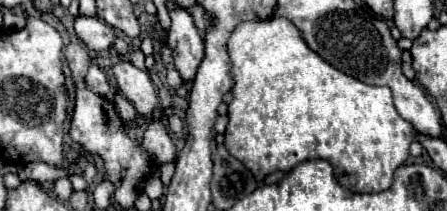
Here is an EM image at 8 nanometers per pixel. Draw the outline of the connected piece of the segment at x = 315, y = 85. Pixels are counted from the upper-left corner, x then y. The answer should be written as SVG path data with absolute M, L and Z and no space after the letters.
M270 17L270 19L252 19L252 21L242 21L238 23L238 27L234 27L234 31L228 37L228 55L230 55L230 63L232 63L232 79L234 79L234 87L232 87L232 103L228 105L228 117L230 123L226 127L226 147L230 151L230 155L234 155L238 161L242 161L252 175L256 177L256 181L262 181L268 173L272 171L290 171L292 167L296 167L302 161L308 159L326 159L332 167L334 167L334 175L340 181L342 187L356 191L356 193L380 193L386 191L392 183L392 175L394 171L408 159L408 149L412 141L418 141L418 131L414 129L414 125L406 119L402 119L398 115L398 111L394 109L392 103L392 91L388 87L374 87L374 85L366 85L350 75L344 75L342 71L334 69L330 63L326 63L324 59L320 59L302 39L300 31L294 27L294 23L290 23L284 17Z

